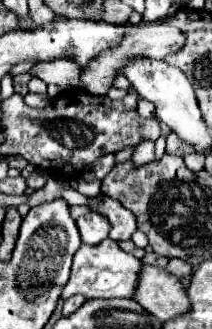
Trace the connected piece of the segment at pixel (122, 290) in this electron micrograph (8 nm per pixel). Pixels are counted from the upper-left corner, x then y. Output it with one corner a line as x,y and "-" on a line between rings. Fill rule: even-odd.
104,239
98,245
82,243
74,255
70,281
62,291
62,299
70,299
72,295
78,295
78,293
84,295
86,299
96,299
96,297
132,299
136,293
136,287
138,287
142,267
144,267
144,263
138,257
124,253
114,239

